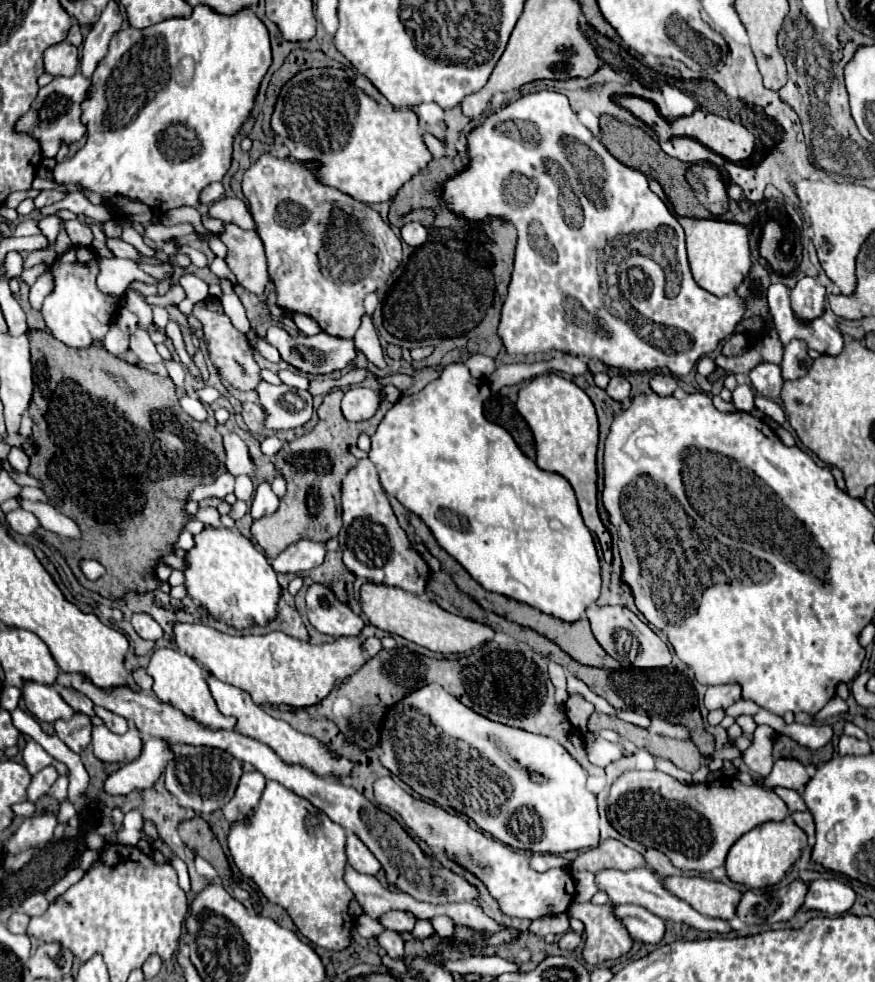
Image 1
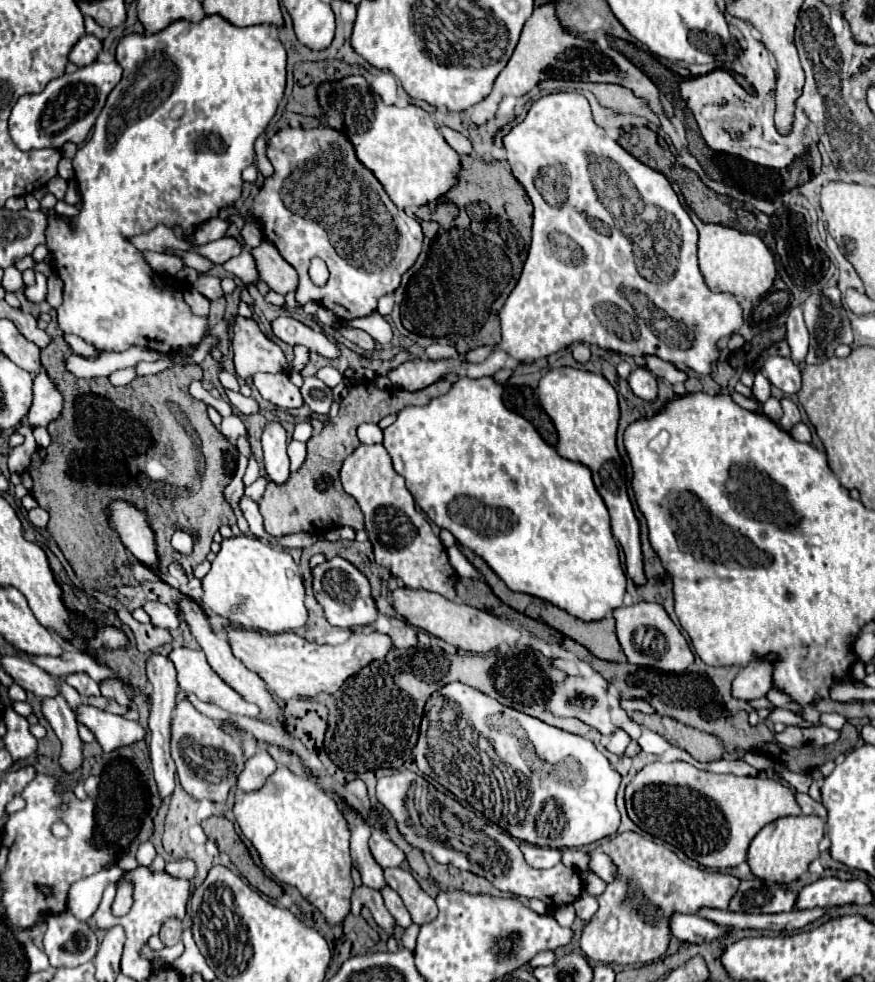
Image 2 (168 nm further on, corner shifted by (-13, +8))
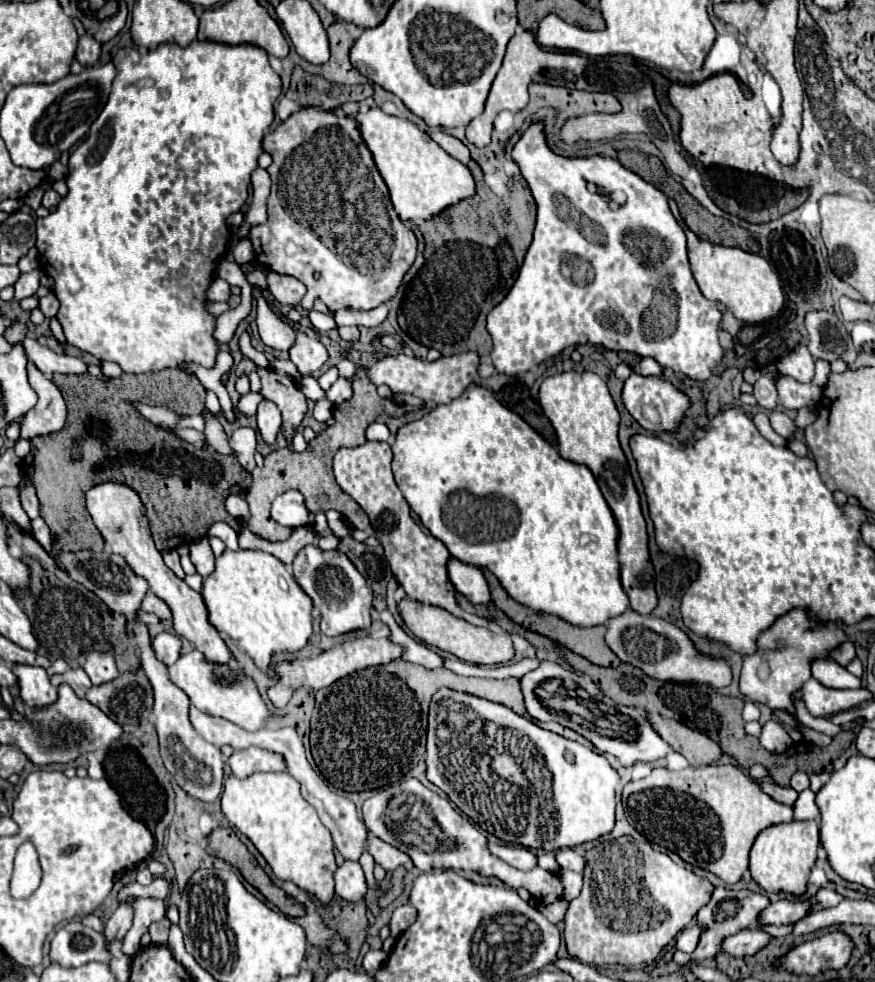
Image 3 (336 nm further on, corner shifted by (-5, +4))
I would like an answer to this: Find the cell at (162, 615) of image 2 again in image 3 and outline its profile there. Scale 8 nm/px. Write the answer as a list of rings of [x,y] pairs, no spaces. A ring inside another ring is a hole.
[[[151,591],[145,595],[145,599],[143,599],[143,603],[141,603],[141,611],[155,613],[161,621],[171,619],[171,611],[169,611],[169,607],[167,607],[159,597],[155,597]]]

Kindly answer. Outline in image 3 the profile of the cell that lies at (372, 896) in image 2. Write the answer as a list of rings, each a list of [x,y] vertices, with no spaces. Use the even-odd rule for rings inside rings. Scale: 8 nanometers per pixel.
[[[345,861],[335,871],[335,891],[341,899],[349,903],[357,903],[357,899],[365,899],[367,885],[365,885],[365,875],[359,863]]]

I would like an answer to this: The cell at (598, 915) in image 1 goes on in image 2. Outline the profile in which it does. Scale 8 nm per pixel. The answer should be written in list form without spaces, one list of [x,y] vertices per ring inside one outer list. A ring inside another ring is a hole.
[[[633,831],[603,839],[601,849],[611,857],[617,873],[615,879],[607,883],[607,889],[597,897],[599,909],[585,923],[579,945],[585,957],[605,965],[645,965],[657,961],[669,947],[671,915],[693,915],[703,907],[725,909],[733,897],[733,891],[737,891],[741,883],[733,875],[691,867],[665,845],[653,843]]]

